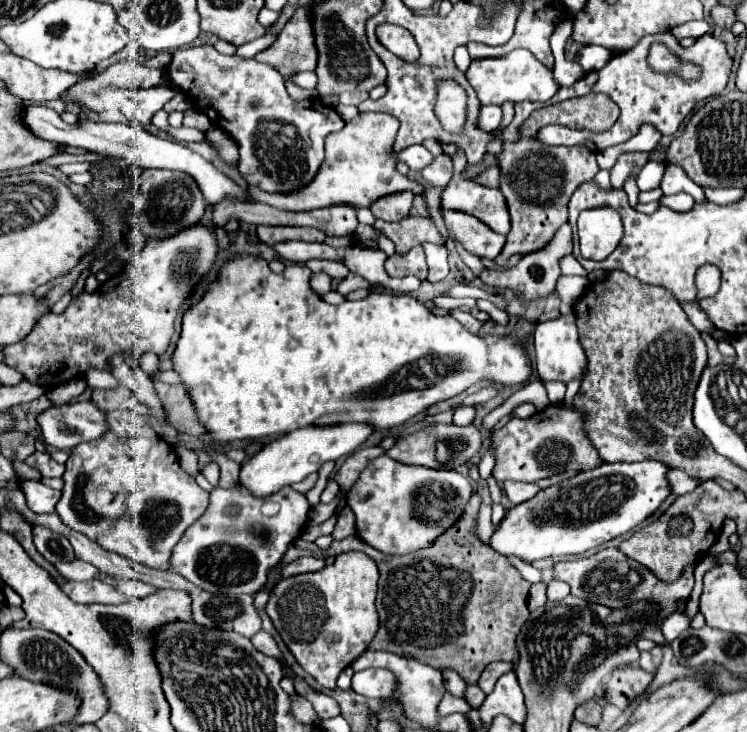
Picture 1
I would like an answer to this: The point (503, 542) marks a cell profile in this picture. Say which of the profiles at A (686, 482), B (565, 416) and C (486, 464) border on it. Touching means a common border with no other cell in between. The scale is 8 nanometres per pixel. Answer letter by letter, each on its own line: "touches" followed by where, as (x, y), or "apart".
A: touches (668, 482)
B: touches (589, 469)
C: apart

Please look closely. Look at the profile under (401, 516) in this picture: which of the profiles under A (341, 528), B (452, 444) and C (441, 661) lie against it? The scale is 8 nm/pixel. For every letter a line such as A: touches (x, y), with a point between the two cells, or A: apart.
A: touches (354, 517)
B: touches (417, 464)
C: touches (416, 549)

